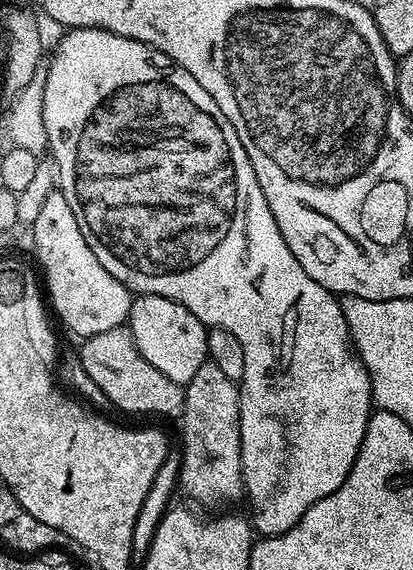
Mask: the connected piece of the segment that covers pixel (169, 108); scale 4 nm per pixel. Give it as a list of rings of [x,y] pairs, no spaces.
[[[74,27],[65,35],[68,36],[57,45],[56,56],[53,57],[49,67],[47,64],[44,75],[44,120],[46,121],[50,155],[56,158],[54,171],[58,176],[58,189],[66,197],[66,205],[70,205],[70,209],[74,209],[74,217],[78,217],[78,225],[82,229],[82,237],[86,237],[86,245],[90,245],[90,249],[94,249],[94,257],[98,257],[98,261],[102,261],[102,269],[106,269],[106,273],[110,273],[110,277],[122,281],[122,285],[136,295],[170,297],[174,301],[186,305],[186,309],[190,309],[190,313],[194,313],[194,317],[198,317],[198,321],[202,321],[205,327],[226,329],[226,333],[234,333],[234,337],[238,337],[238,342],[242,344],[242,354],[246,357],[244,378],[239,380],[238,386],[240,388],[240,452],[244,466],[243,490],[246,495],[248,491],[248,499],[252,502],[253,507],[250,522],[253,528],[264,537],[286,533],[300,520],[302,513],[306,513],[306,509],[310,509],[310,505],[314,505],[322,497],[334,493],[334,489],[338,489],[342,485],[342,481],[346,481],[346,473],[350,473],[350,469],[354,465],[356,454],[366,433],[368,416],[374,407],[372,382],[368,380],[368,370],[364,368],[364,363],[359,355],[354,353],[354,344],[348,335],[348,326],[346,317],[340,308],[340,299],[322,285],[318,285],[318,281],[314,281],[314,277],[310,277],[306,273],[306,269],[302,269],[302,265],[298,265],[294,253],[290,253],[290,245],[286,245],[286,241],[278,229],[278,221],[274,221],[274,213],[270,213],[270,205],[266,205],[266,197],[262,197],[262,185],[258,185],[258,177],[254,177],[254,165],[250,165],[250,157],[246,157],[246,149],[242,145],[242,141],[238,141],[238,133],[234,133],[234,125],[230,125],[230,121],[226,121],[226,113],[222,113],[222,109],[218,109],[218,101],[214,101],[214,97],[210,97],[210,93],[206,93],[206,89],[202,89],[202,85],[198,85],[198,81],[194,81],[194,77],[190,73],[186,73],[186,69],[182,69],[173,59],[166,57],[166,53],[162,53],[142,41],[134,41],[130,37],[118,37],[114,33],[103,31],[97,27]]]

